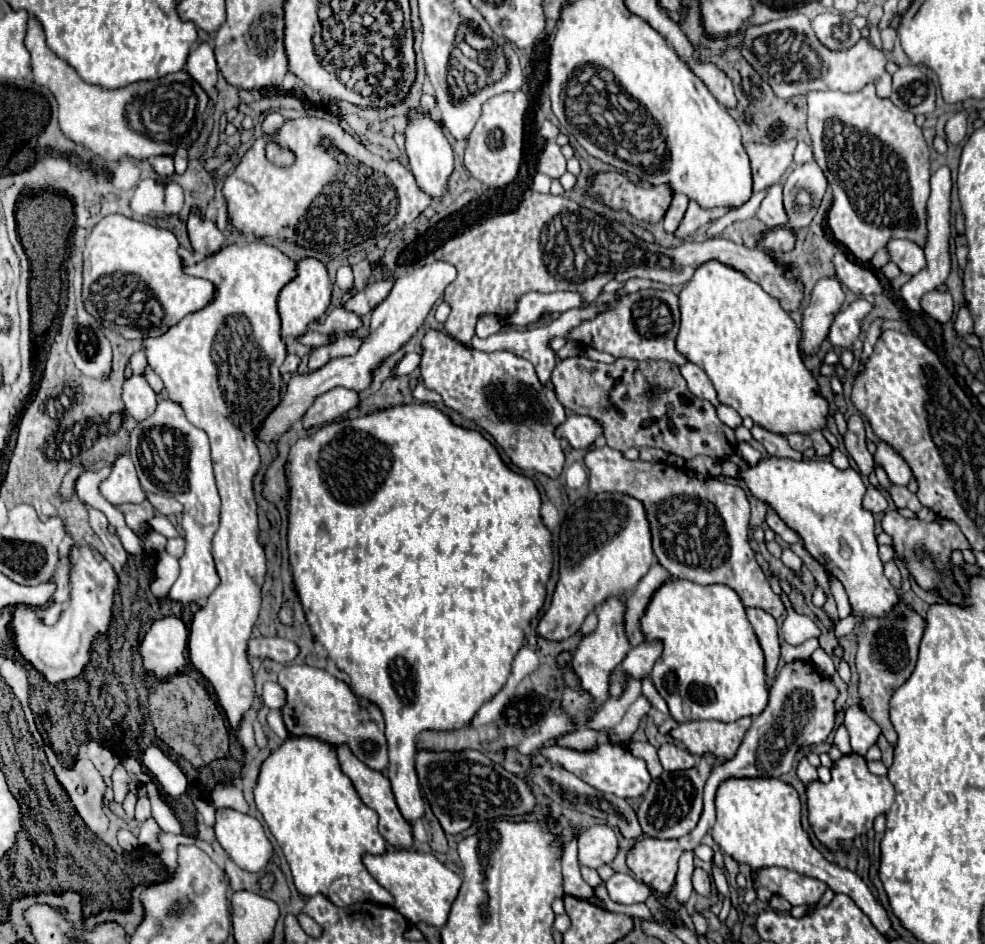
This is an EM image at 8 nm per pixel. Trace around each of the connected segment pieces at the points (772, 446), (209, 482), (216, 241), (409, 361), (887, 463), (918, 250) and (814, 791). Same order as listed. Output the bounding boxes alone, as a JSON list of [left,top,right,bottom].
[[751,426,803,460],[129,398,221,602],[187,206,225,258],[397,352,421,376],[875,440,913,486],[885,238,926,276],[805,752,895,852]]

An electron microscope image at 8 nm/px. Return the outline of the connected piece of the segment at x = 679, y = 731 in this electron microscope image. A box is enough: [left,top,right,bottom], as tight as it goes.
[669,718,751,762]

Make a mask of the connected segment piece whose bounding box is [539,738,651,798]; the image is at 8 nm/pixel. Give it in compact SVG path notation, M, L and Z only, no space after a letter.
M601 738L599 744L591 750L573 750L567 746L551 744L551 746L541 748L539 752L541 752L541 756L549 758L553 764L561 764L571 774L579 776L581 780L585 780L593 788L597 788L601 792L611 792L619 798L637 798L647 790L647 786L651 782L645 762L641 758L633 758L633 754L625 746L611 744L607 738Z

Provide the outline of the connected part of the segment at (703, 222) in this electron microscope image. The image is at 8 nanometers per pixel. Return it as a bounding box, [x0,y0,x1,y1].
[677,200,731,236]

